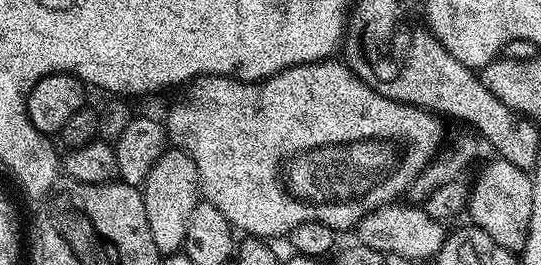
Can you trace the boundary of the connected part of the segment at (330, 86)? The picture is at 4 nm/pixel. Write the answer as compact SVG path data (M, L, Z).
M328 57L317 63L302 63L296 67L287 67L284 71L279 71L276 75L270 75L267 79L260 79L257 83L243 83L240 79L233 79L230 75L200 75L197 79L192 79L190 83L186 84L183 96L176 101L171 107L171 112L165 118L165 126L170 142L174 144L178 150L183 151L189 157L193 157L193 165L197 165L197 173L199 174L199 190L202 198L208 203L212 203L217 209L221 209L221 213L225 213L225 217L230 221L232 228L236 232L246 233L251 237L271 237L267 235L283 235L283 237L290 236L291 231L297 225L301 225L305 221L321 221L321 225L329 225L337 233L343 233L354 228L360 221L366 217L370 211L376 211L379 207L384 207L386 203L396 202L404 194L409 181L413 181L413 177L417 177L421 173L421 169L425 169L425 165L431 162L432 159L438 156L441 148L444 146L443 140L443 123L444 120L436 115L434 111L426 111L423 107L414 107L408 103L398 103L389 97L381 97L381 93L377 93L369 85L365 85L360 81L355 74L351 72L351 68L347 66L346 62L338 61L334 63L334 58Z

